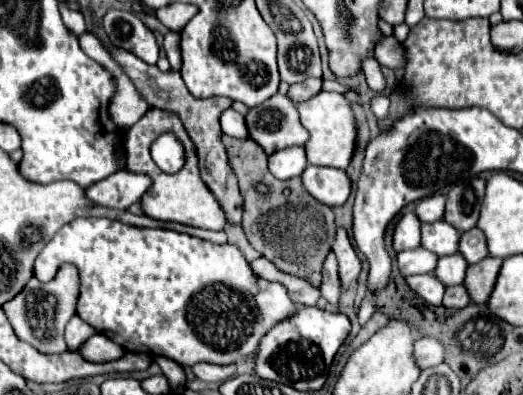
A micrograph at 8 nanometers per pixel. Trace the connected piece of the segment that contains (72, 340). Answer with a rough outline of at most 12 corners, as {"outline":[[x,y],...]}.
{"outline":[[78,316],[66,326],[66,344],[76,350],[96,330]]}

